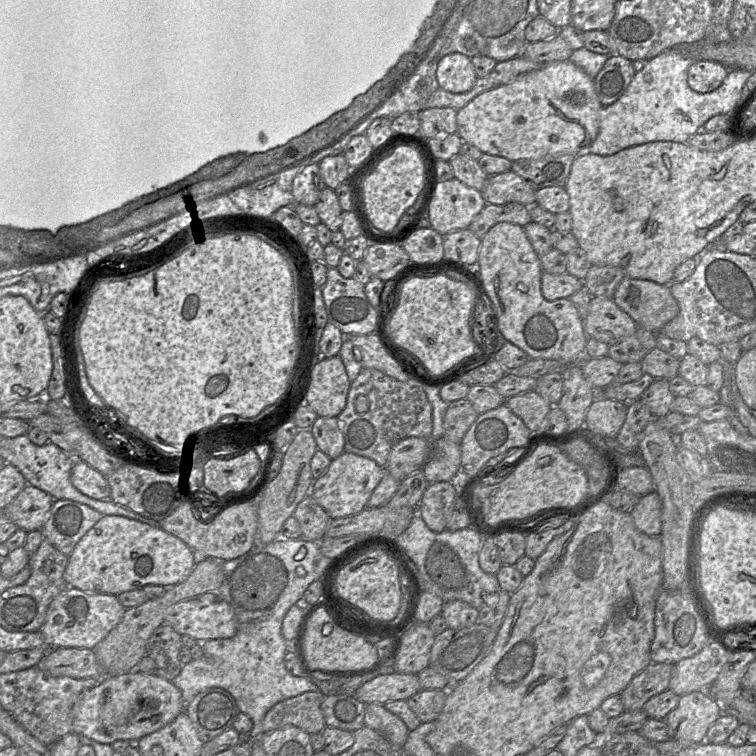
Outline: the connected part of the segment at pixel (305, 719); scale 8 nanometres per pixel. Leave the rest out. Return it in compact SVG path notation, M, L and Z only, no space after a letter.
M305 692L275 704L265 715L262 734L285 726L295 726L309 735L322 733L326 722L321 709L325 699L321 692Z

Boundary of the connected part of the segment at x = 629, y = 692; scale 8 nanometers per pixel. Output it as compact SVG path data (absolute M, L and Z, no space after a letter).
M651 663L638 673L629 685L620 693L625 711L643 710L645 703L653 696L669 689L674 664Z

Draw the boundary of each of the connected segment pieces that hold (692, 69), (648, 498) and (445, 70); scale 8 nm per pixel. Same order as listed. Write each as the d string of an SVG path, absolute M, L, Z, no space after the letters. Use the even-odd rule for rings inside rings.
M696 61L688 69L687 82L698 93L710 93L723 83L729 70L719 62Z
M656 491L640 497L630 511L636 528L648 536L659 536L661 532L661 500Z
M455 52L440 60L436 78L439 88L452 94L461 94L474 87L477 75L471 59L464 54Z

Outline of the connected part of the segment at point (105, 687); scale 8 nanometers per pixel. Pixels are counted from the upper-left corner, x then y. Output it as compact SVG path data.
M137 670L118 676L105 676L99 684L86 690L73 708L73 733L84 736L102 744L112 744L117 740L137 742L172 722L185 704L181 691L171 681L155 675L146 675Z

